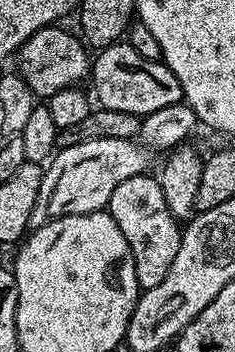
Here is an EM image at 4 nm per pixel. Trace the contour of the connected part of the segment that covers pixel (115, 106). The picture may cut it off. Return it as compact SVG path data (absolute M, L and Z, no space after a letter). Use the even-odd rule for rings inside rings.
M128 43L106 45L92 58L92 81L91 93L100 108L130 112L140 118L182 100L181 84L172 71L161 61L143 59L143 55L139 55L139 51L135 51Z

